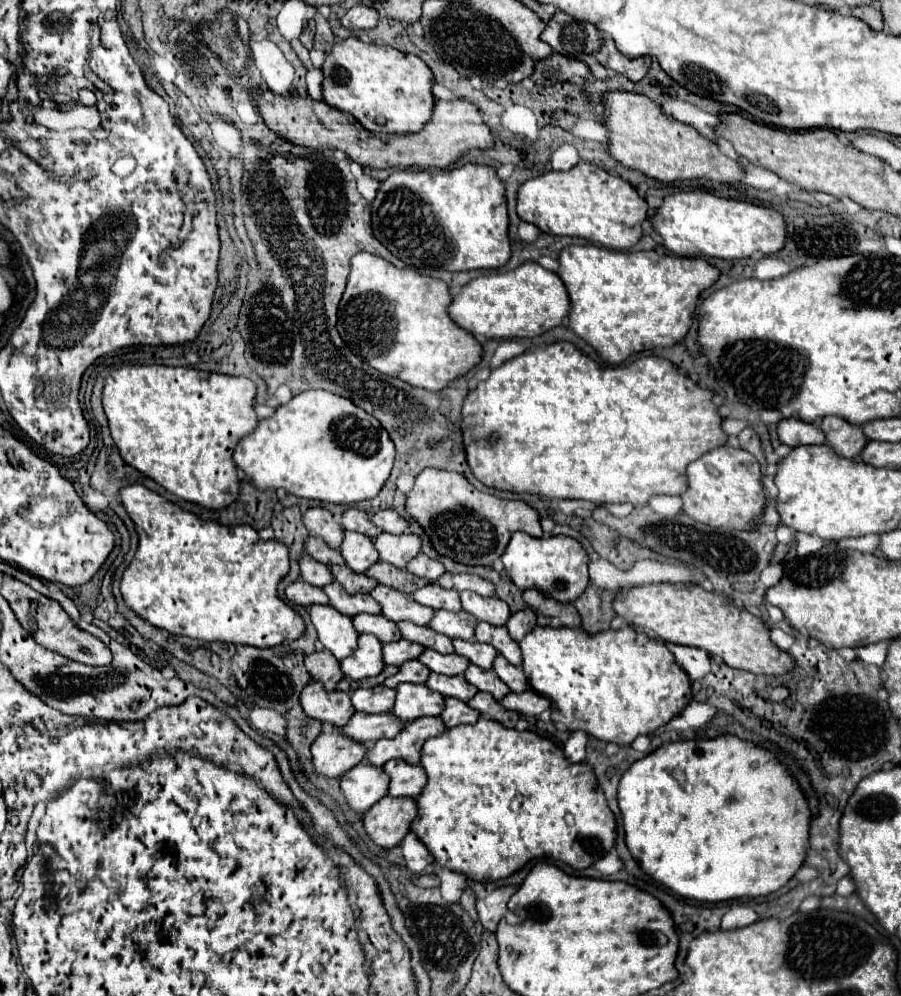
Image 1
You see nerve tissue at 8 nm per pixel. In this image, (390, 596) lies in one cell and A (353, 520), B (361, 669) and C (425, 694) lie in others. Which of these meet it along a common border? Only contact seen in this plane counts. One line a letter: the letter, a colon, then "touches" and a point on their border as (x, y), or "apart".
A: apart
B: apart
C: apart

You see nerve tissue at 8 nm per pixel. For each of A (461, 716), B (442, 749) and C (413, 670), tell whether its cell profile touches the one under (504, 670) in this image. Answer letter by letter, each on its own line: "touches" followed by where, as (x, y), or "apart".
A: apart
B: apart
C: apart

